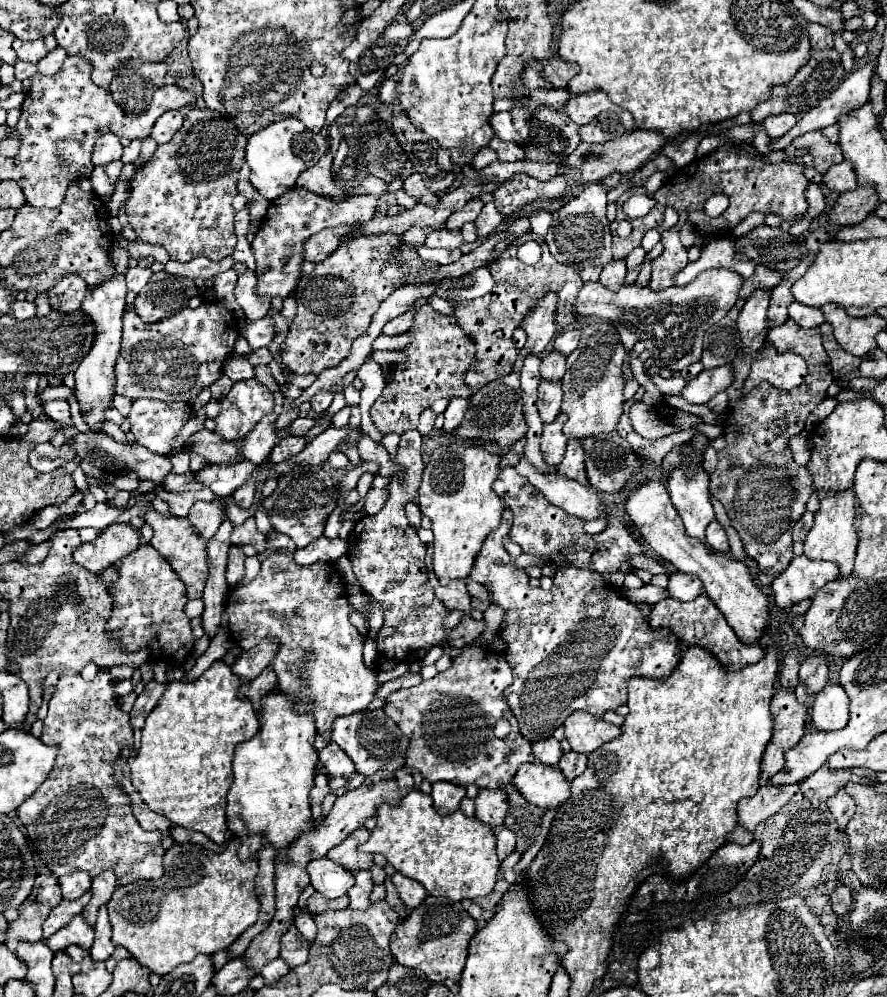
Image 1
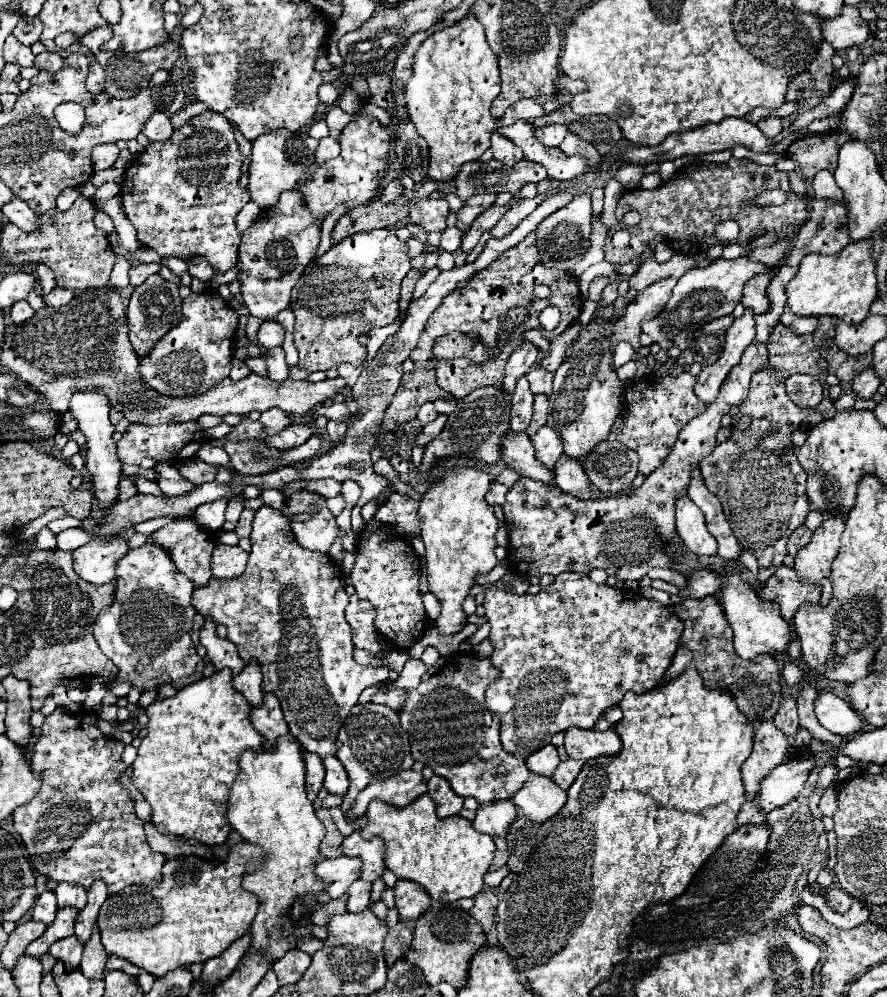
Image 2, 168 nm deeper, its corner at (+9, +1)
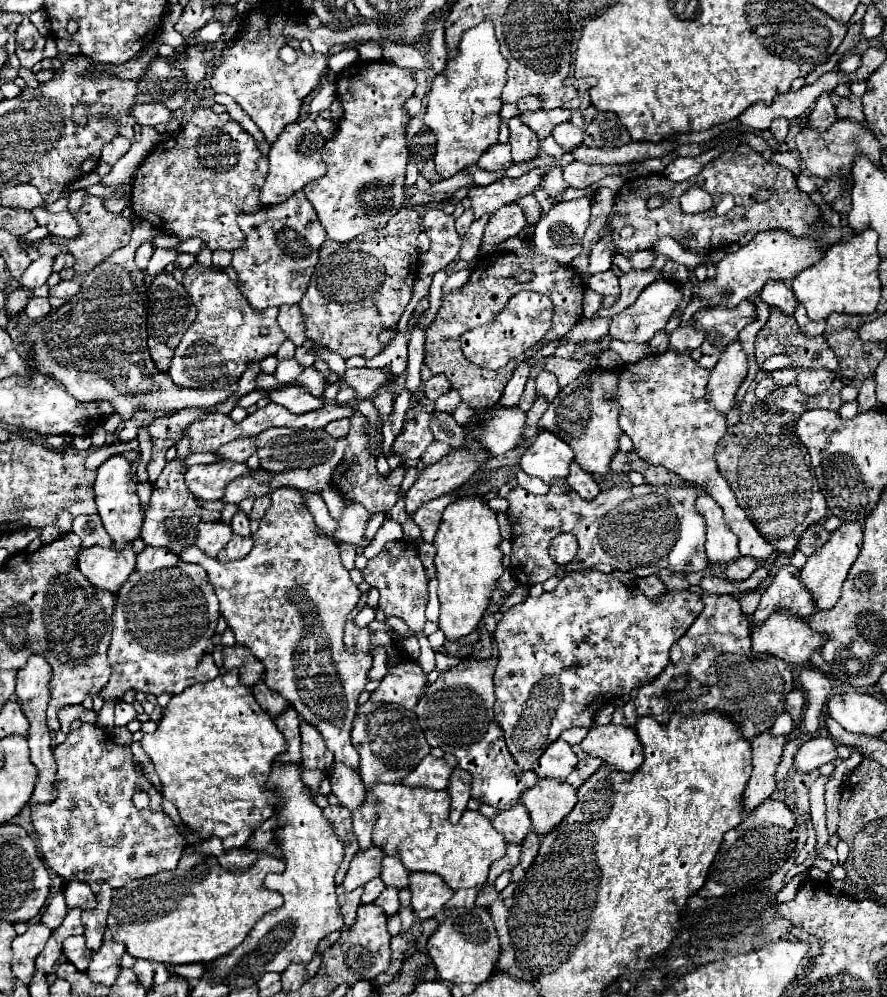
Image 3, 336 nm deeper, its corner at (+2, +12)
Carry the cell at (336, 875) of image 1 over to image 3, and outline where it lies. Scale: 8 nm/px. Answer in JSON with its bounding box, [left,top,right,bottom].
[343,847,383,891]

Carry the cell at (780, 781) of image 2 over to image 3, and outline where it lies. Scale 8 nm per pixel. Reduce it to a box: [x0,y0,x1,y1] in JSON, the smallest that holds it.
[795,737,837,773]

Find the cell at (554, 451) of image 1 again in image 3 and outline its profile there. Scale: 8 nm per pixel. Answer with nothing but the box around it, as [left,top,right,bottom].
[519,429,575,485]

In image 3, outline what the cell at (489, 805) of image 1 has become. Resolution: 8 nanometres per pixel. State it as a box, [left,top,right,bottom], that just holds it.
[491,803,531,843]

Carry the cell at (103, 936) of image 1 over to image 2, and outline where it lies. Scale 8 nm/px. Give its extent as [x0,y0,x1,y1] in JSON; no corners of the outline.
[80,926,108,980]

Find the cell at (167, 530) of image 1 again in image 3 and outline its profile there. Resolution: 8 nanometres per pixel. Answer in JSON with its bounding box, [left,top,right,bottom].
[195,521,233,557]

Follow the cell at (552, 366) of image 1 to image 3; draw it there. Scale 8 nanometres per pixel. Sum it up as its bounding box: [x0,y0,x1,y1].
[537,371,559,401]

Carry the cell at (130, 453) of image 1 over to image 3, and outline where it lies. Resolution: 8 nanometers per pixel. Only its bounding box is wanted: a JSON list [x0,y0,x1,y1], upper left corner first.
[183,461,249,501]

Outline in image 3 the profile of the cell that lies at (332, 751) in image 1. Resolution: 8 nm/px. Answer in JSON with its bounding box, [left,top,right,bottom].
[331,763,365,809]

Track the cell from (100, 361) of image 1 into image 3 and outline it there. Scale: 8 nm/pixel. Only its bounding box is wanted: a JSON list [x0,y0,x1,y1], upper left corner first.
[95,455,143,549]

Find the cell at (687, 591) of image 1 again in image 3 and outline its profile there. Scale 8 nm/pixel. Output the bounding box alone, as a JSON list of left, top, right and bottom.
[723,557,757,581]

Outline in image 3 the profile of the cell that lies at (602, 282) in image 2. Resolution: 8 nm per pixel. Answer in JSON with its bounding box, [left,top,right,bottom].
[587,269,619,295]

